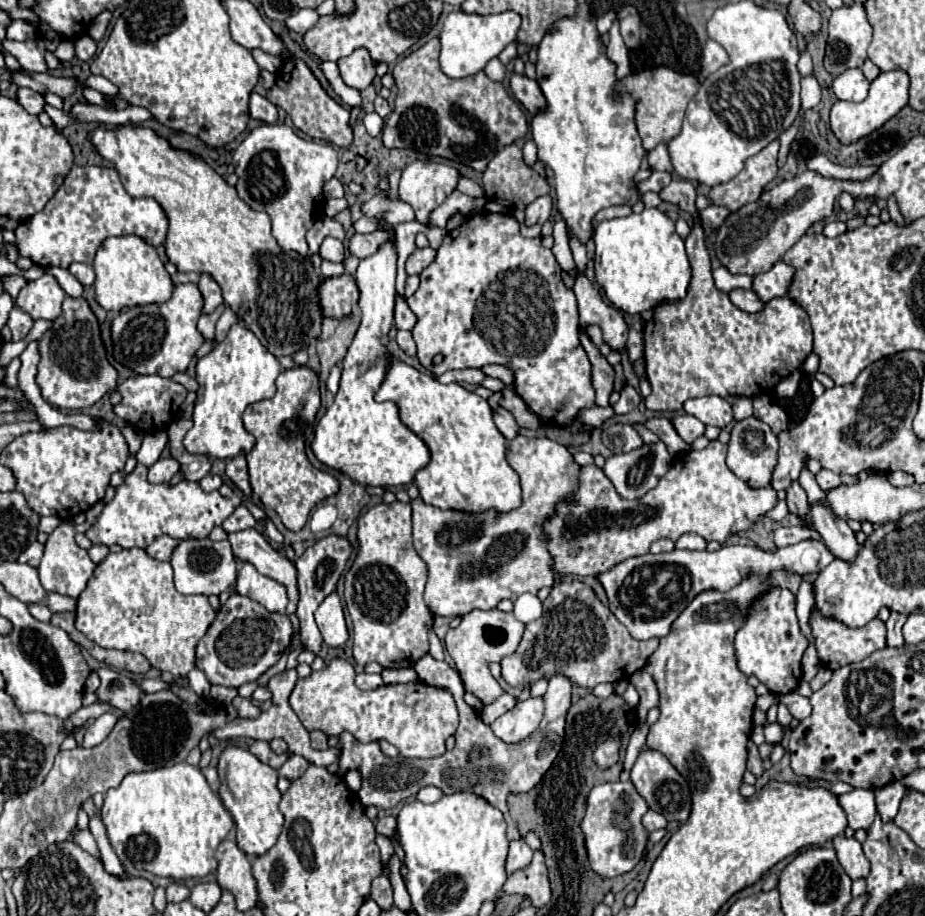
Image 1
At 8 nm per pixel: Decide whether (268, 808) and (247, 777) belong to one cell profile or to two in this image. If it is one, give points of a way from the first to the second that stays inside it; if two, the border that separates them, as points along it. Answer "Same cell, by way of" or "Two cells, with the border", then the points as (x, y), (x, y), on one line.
Same cell, by way of (262, 791)

